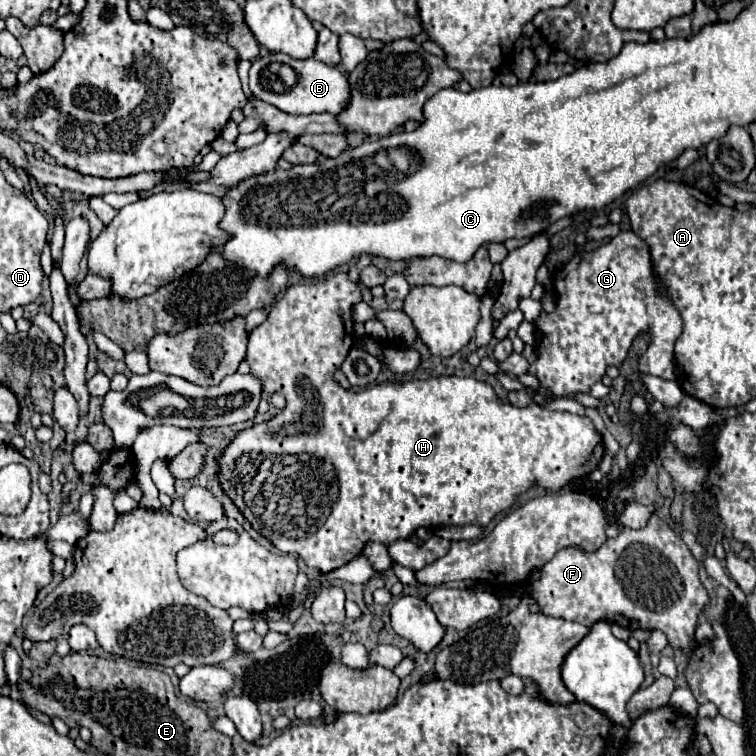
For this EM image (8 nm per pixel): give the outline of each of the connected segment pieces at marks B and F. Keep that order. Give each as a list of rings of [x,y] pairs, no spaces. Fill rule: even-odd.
[[[278,52],[278,54],[268,54],[264,58],[252,60],[250,90],[256,98],[260,98],[260,100],[264,100],[264,102],[280,108],[282,112],[288,112],[288,114],[314,114],[314,112],[336,114],[336,112],[340,112],[340,108],[344,108],[344,100],[348,100],[348,78],[338,68],[328,66],[328,64],[320,64],[314,58],[294,60],[288,54]],[[274,62],[284,62],[286,66],[296,70],[298,82],[292,88],[288,88],[280,80],[280,76],[270,72],[270,64],[274,64]]]
[[[652,514],[648,524],[640,530],[632,530],[626,526],[620,528],[620,534],[616,538],[608,538],[594,552],[588,552],[576,546],[558,550],[556,556],[544,564],[542,578],[532,582],[530,590],[546,616],[574,620],[588,628],[600,620],[606,620],[606,622],[620,624],[628,630],[638,630],[638,628],[662,630],[672,648],[680,648],[688,654],[692,654],[692,650],[696,648],[694,630],[696,630],[698,616],[710,604],[710,596],[698,576],[696,558],[682,542],[682,536],[674,532],[656,514]]]

